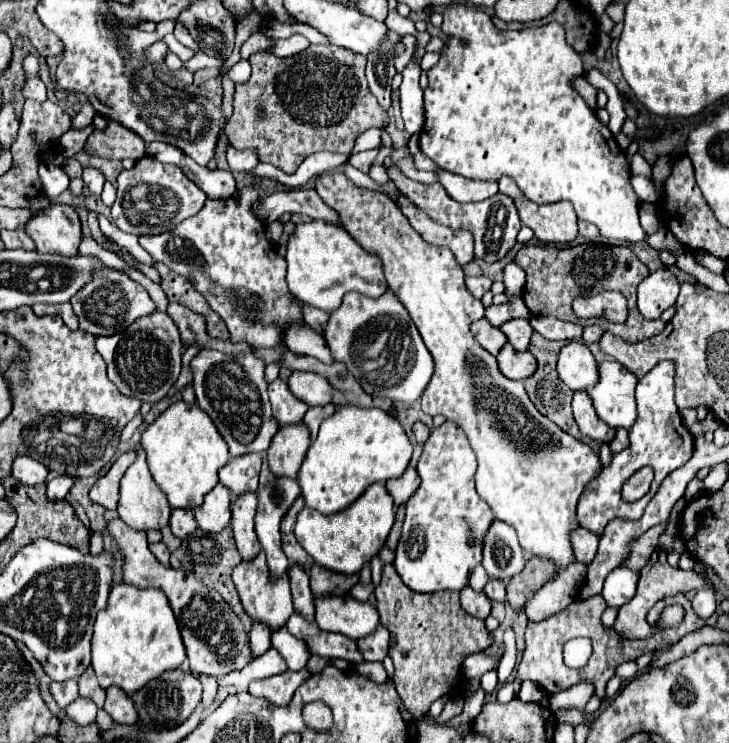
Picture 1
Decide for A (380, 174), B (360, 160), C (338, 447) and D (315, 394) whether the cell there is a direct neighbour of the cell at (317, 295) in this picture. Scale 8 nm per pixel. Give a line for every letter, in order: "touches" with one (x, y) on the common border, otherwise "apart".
A: apart
B: apart
C: apart
D: apart

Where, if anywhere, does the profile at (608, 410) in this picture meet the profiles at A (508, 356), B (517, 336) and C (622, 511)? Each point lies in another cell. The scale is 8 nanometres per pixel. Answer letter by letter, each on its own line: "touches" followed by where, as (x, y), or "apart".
A: apart
B: apart
C: touches (636, 405)

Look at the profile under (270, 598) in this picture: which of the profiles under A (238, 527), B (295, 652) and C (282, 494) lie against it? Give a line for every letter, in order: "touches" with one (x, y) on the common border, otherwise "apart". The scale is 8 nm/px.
A: touches (253, 558)
B: touches (277, 628)
C: touches (268, 567)

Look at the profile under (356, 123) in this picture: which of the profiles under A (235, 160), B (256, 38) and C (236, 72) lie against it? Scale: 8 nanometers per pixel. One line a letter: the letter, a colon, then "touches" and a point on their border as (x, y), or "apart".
A: touches (246, 149)
B: touches (257, 52)
C: touches (250, 73)

